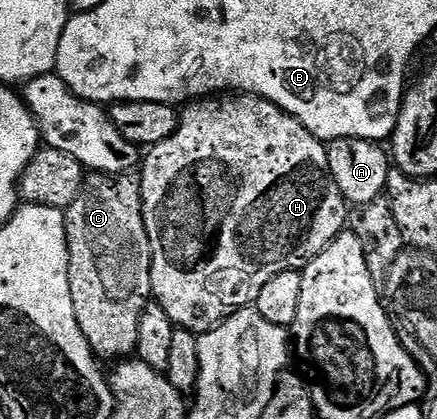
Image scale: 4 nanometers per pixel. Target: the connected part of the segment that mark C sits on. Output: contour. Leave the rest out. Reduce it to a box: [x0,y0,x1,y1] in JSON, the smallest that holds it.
[64,175,152,362]

